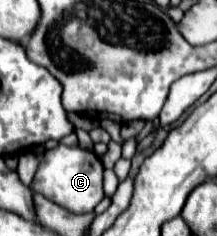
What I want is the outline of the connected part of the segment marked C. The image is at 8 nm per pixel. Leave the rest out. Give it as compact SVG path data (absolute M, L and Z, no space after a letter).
M59 143L57 147L45 151L45 157L35 173L31 187L71 213L93 213L95 205L105 197L103 171L105 169L95 153L85 151L81 147L67 147Z

